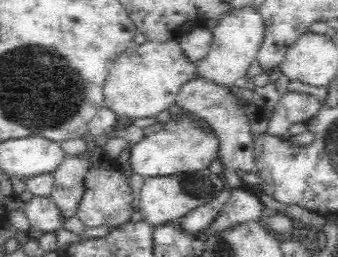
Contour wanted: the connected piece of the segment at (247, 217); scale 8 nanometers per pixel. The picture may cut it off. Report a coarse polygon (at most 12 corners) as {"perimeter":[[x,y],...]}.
{"perimeter":[[230,189],[230,199],[205,240],[227,227],[260,221],[263,205],[251,191]]}

